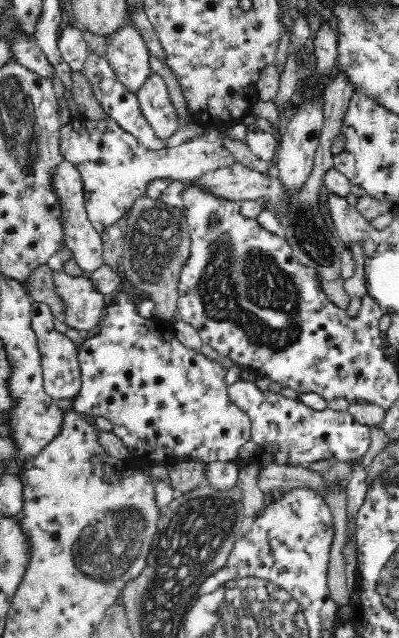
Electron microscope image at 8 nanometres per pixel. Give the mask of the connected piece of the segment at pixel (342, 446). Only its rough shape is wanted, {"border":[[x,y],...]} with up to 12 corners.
{"border":[[253,381],[228,385],[249,417],[237,464],[263,467],[370,448],[370,426]]}

